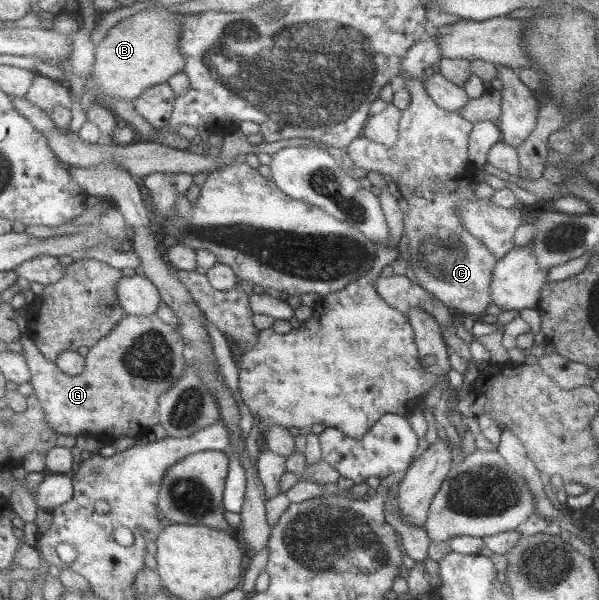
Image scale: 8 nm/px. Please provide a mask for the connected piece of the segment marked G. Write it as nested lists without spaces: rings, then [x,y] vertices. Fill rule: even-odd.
[[[128,314],[114,331],[89,349],[86,355],[86,369],[81,375],[67,375],[57,363],[47,360],[36,340],[31,339],[28,332],[22,334],[21,342],[24,344],[24,354],[31,369],[31,383],[46,411],[52,430],[58,431],[60,435],[109,433],[133,438],[148,433],[150,427],[161,423],[160,397],[184,376],[190,358],[180,331],[176,330],[176,326],[161,321],[156,314],[149,317]]]

